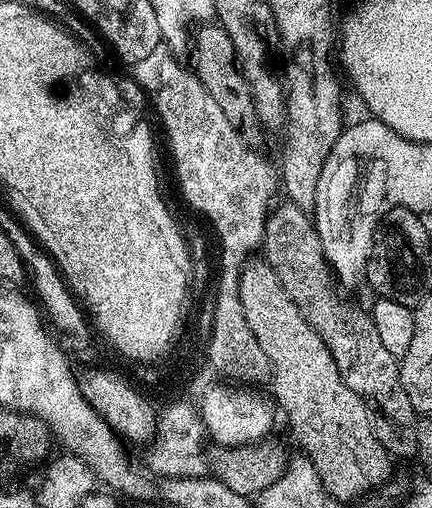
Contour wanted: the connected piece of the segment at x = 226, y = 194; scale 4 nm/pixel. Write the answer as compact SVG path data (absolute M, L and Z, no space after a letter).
M172 58L162 62L164 91L154 94L154 102L160 105L158 111L163 111L164 121L172 133L183 191L187 191L188 198L200 210L208 211L223 234L227 270L224 270L222 297L234 300L234 290L240 290L240 272L249 257L247 254L261 249L264 221L268 219L276 190L278 194L278 174L262 155L248 147L251 145L240 131L226 120L226 112L214 104L214 96L206 92L202 80L184 66L179 66Z

